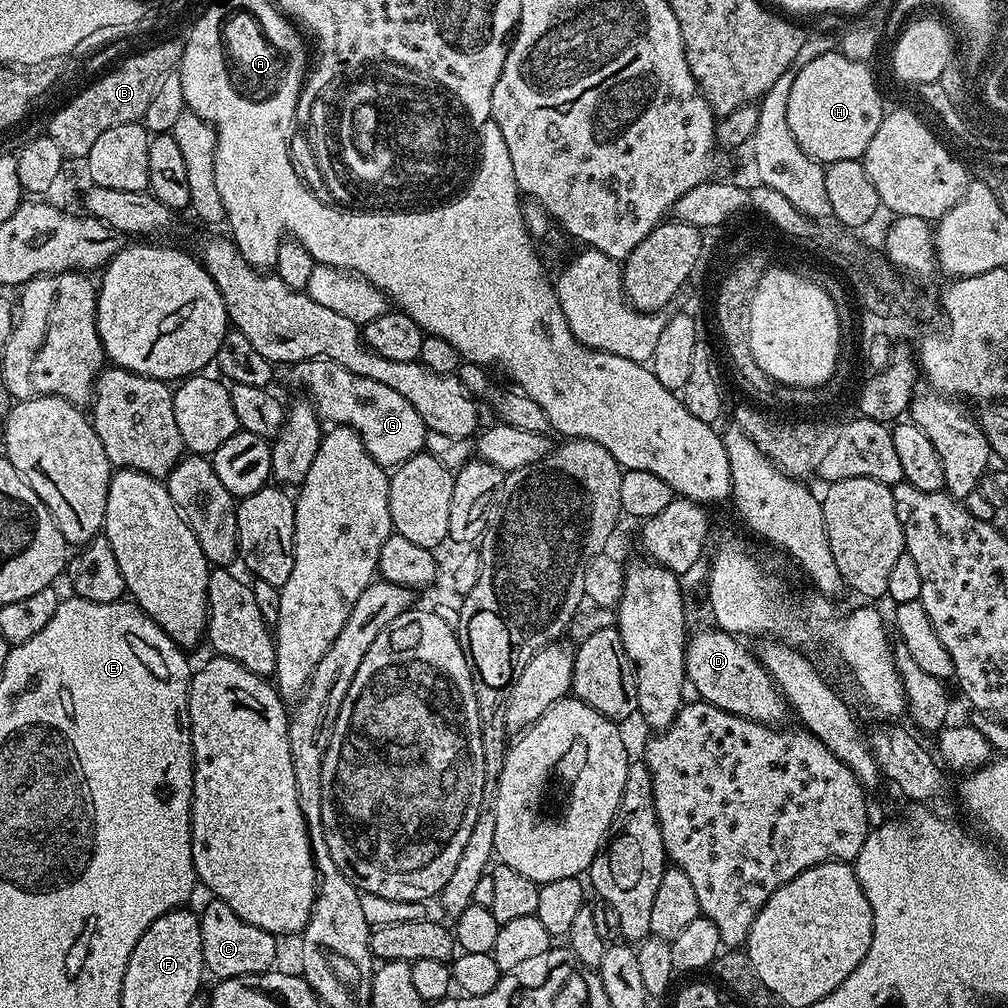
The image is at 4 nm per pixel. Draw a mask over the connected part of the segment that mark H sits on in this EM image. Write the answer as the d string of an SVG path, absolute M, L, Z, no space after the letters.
M833 50L806 62L806 66L795 69L796 77L790 86L790 102L787 103L787 122L790 132L804 148L804 153L813 160L827 166L843 160L860 160L874 130L884 121L886 107L880 92L876 89L876 80L872 77L869 65L862 60L851 60L840 50Z

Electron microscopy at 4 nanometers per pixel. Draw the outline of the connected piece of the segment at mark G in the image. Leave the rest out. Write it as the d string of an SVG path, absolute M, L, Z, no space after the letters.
M303 360L291 365L290 372L293 382L305 392L301 393L316 409L321 421L341 428L353 428L358 438L362 438L362 446L366 446L370 458L374 458L374 462L378 462L385 470L395 470L398 465L405 464L411 456L425 451L426 429L418 410L414 410L414 406L410 406L410 402L406 402L402 394L390 390L390 386L382 386L382 382L374 382L374 378L362 378L358 374L350 374L350 370L338 366L332 360Z

